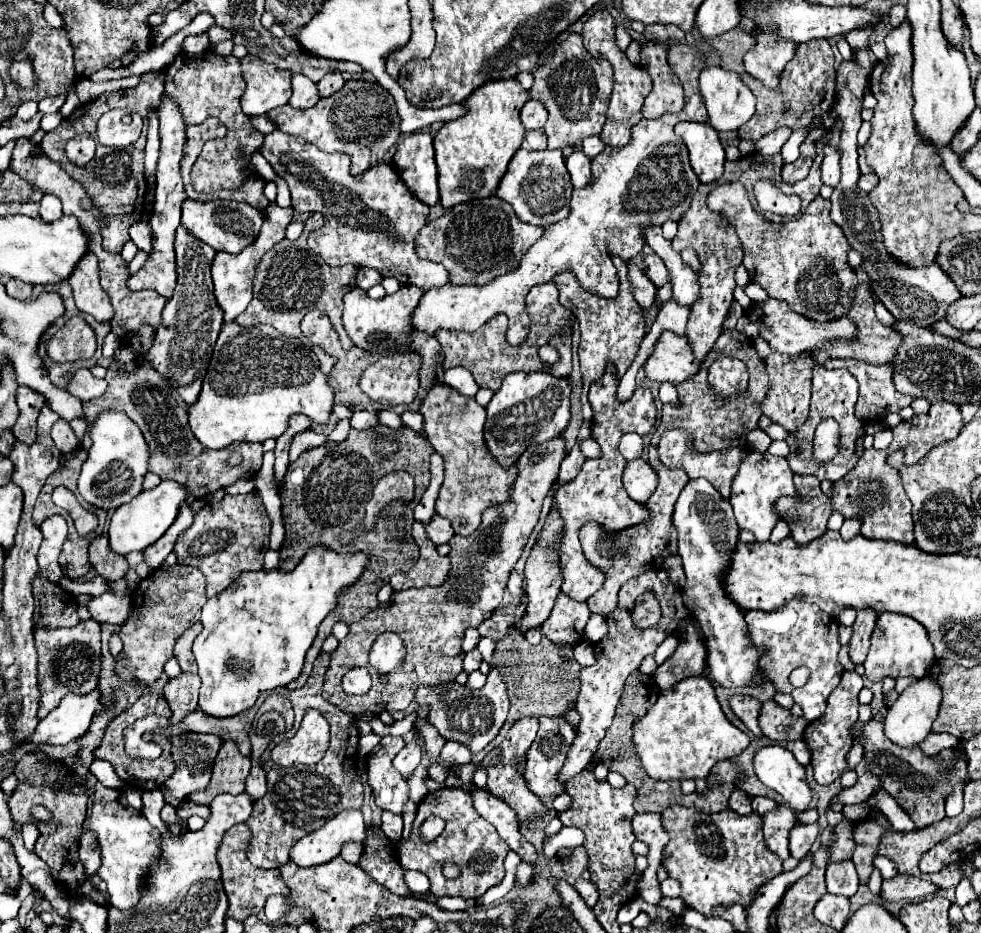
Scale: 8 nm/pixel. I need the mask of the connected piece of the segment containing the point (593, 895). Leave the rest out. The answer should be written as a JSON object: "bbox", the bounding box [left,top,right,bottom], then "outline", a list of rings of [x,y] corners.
{"bbox":[575,878,599,908],"outline":[[[579,878],[579,880],[575,882],[575,888],[577,888],[577,892],[581,894],[581,898],[585,900],[585,904],[587,904],[589,908],[593,908],[595,902],[597,902],[597,898],[599,898],[597,886],[595,886],[591,880],[587,880],[587,878]]]}

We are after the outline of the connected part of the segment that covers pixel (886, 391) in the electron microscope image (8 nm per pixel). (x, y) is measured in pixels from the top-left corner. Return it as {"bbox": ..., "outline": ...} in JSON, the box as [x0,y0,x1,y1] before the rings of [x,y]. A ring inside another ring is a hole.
{"bbox":[823,358,911,422],"outline":[[[829,358],[823,364],[831,370],[846,368],[859,382],[859,402],[855,416],[863,422],[883,420],[889,412],[901,412],[911,404],[909,396],[901,396],[893,388],[893,374],[887,364],[867,364],[855,358]]]}

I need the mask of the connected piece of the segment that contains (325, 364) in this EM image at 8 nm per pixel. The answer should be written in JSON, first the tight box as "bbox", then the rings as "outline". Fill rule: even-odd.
{"bbox":[309,344,335,374],"outline":[[[309,344],[309,348],[319,356],[319,362],[321,362],[321,370],[327,374],[327,372],[331,372],[331,368],[333,368],[333,364],[335,364],[335,358],[333,356],[329,356],[329,354],[325,354],[319,346],[315,346],[315,344]]]}

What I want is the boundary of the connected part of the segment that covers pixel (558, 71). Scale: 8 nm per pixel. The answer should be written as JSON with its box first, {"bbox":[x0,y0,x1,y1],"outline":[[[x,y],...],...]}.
{"bbox":[529,34,611,156],"outline":[[[569,34],[569,38],[565,42],[561,42],[557,46],[557,50],[545,60],[543,66],[539,66],[533,72],[533,86],[529,88],[529,96],[537,102],[541,102],[547,112],[549,112],[549,120],[545,124],[545,132],[549,136],[549,148],[561,148],[565,152],[565,156],[569,156],[573,150],[581,148],[581,140],[587,136],[597,136],[603,130],[605,124],[605,108],[609,104],[609,96],[611,96],[611,64],[607,60],[601,58],[593,58],[583,42],[579,34]]]}

